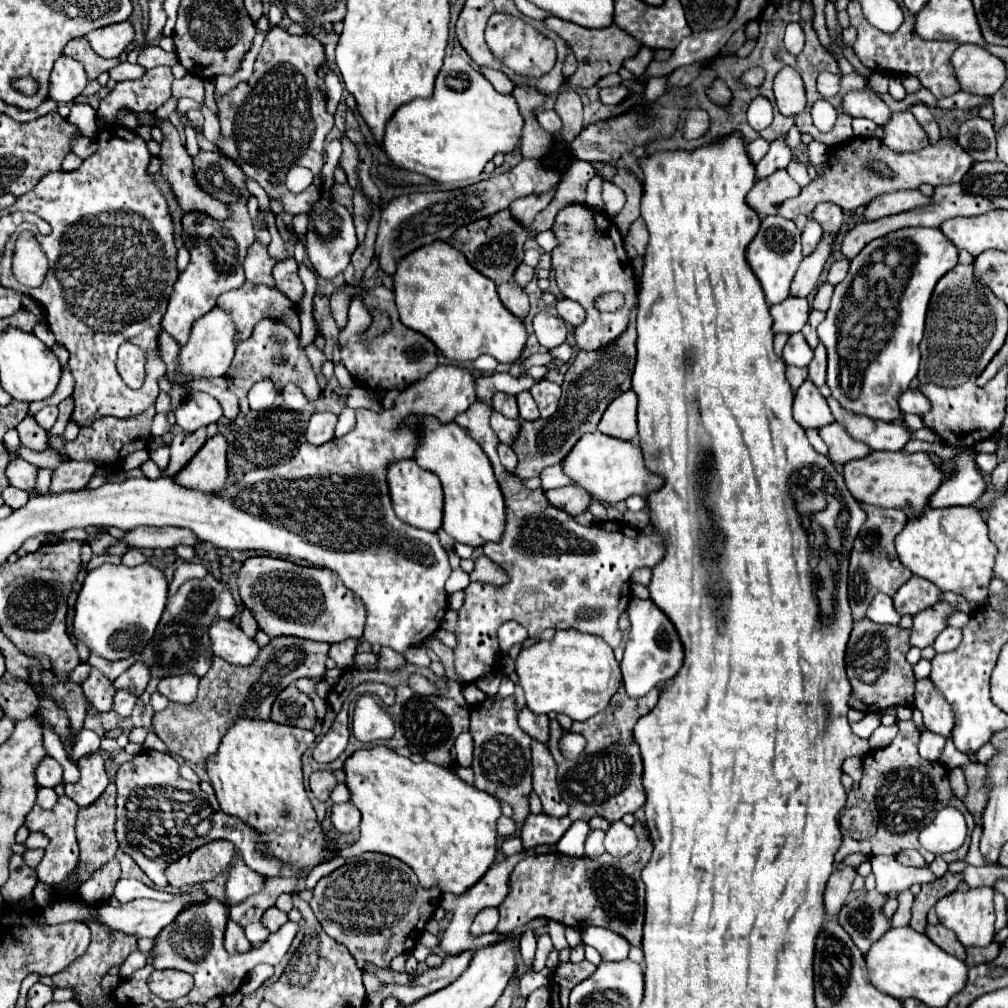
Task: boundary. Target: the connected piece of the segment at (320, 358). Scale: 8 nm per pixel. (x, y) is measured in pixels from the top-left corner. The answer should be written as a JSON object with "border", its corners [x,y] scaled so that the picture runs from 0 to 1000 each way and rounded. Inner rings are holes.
{"border":[[[310,339],[306,345],[304,345],[304,351],[306,351],[306,355],[308,355],[308,359],[310,359],[310,363],[313,365],[313,371],[319,371],[319,361],[323,359],[323,353],[321,353],[321,349]]]}

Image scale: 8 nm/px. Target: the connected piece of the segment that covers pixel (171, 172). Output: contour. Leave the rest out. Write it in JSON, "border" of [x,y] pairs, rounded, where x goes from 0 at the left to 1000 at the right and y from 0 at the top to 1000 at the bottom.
{"border":[[[157,119],[157,125],[161,127],[163,131],[163,141],[161,141],[161,149],[159,149],[159,173],[161,177],[165,179],[167,187],[173,190],[175,198],[177,198],[177,204],[183,208],[183,210],[190,210],[190,208],[196,208],[196,210],[204,210],[206,214],[214,216],[214,218],[222,218],[226,216],[226,204],[222,200],[216,200],[212,198],[210,194],[206,194],[204,190],[200,190],[194,181],[192,181],[192,167],[190,167],[190,157],[188,153],[185,151],[185,147],[181,145],[181,139],[175,131],[175,127],[167,121],[167,119]]]}

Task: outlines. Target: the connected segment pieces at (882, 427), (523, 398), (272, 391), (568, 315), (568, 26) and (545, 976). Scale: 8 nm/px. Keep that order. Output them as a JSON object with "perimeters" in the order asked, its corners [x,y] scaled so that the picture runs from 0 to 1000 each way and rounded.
{"perimeters":[[[[821,395],[825,413],[831,421],[841,427],[841,431],[857,440],[861,440],[865,446],[895,446],[897,440],[903,437],[903,427],[893,419],[873,419],[865,417],[857,411],[843,411],[835,407],[833,399],[827,395]]],[[[524,387],[512,391],[512,397],[514,397],[514,407],[516,407],[518,417],[532,417],[536,413],[534,405],[532,405],[532,399],[530,399],[530,395]]],[[[260,377],[260,379],[254,379],[250,383],[250,387],[246,389],[245,394],[249,407],[255,409],[268,407],[272,397],[274,397],[274,385],[268,377]]],[[[556,296],[554,302],[552,302],[552,308],[554,308],[554,313],[556,313],[560,319],[567,321],[567,323],[577,321],[579,315],[581,315],[579,306],[577,306],[573,300],[563,298],[563,296]]],[[[540,18],[538,20],[542,24],[544,30],[550,30],[554,36],[558,36],[569,50],[571,54],[571,73],[567,77],[563,77],[563,85],[567,85],[569,89],[573,87],[587,87],[591,83],[593,77],[601,75],[601,73],[609,73],[615,69],[617,62],[625,56],[629,56],[633,52],[633,48],[637,46],[635,42],[631,42],[631,38],[627,38],[623,32],[615,30],[613,26],[601,26],[601,28],[577,28],[573,24],[567,22],[560,22],[556,18]]],[[[538,962],[538,964],[522,964],[518,970],[516,970],[516,990],[522,992],[530,982],[534,982],[536,978],[544,976],[546,974],[546,968],[548,964],[546,962]]]]}

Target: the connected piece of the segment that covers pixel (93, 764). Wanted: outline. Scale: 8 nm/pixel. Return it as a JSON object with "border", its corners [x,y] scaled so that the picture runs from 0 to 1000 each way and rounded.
{"border":[[[91,746],[77,754],[77,764],[79,764],[79,774],[75,778],[63,778],[65,790],[71,792],[77,800],[87,800],[107,780],[107,768],[103,764],[103,754],[97,746]]]}

